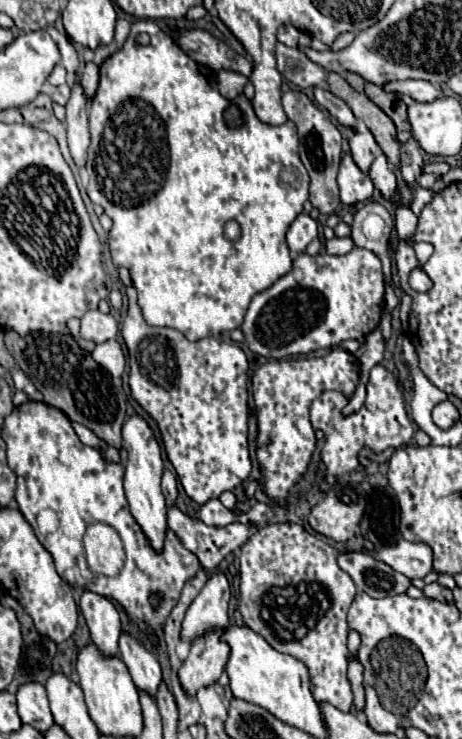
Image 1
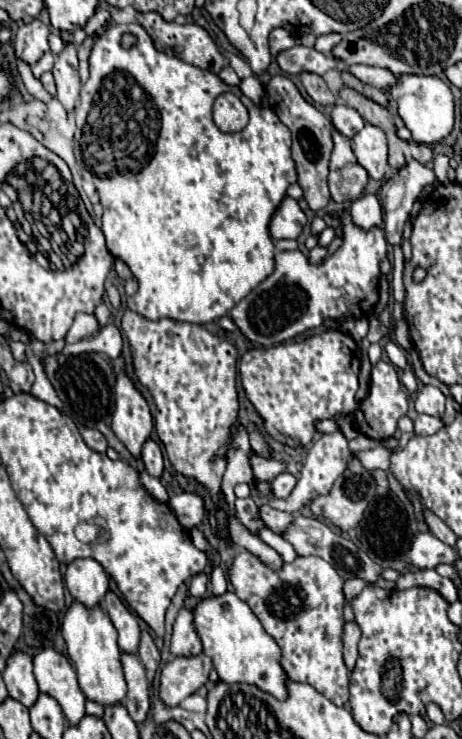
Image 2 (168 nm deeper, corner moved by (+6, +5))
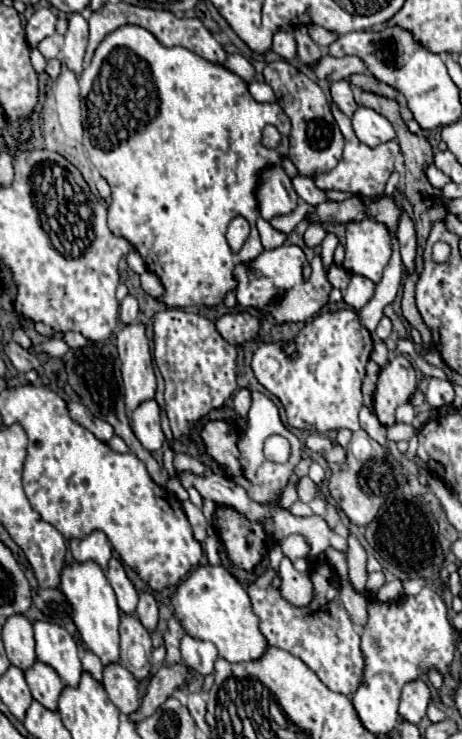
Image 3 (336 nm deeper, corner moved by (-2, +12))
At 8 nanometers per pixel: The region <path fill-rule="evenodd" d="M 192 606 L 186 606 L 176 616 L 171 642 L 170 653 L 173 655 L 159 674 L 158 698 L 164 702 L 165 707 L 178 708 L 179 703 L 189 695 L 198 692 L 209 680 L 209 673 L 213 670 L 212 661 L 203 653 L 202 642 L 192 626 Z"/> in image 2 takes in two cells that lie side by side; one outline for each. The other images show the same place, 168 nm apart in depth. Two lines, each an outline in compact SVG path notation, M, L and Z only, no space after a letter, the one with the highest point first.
M192 606L184 607L176 616L169 645L173 657L193 657L203 653L202 642L192 626L192 621Z
M204 653L193 657L173 657L159 674L158 698L162 699L165 707L178 708L183 699L198 692L209 681L209 673L212 670L212 661Z

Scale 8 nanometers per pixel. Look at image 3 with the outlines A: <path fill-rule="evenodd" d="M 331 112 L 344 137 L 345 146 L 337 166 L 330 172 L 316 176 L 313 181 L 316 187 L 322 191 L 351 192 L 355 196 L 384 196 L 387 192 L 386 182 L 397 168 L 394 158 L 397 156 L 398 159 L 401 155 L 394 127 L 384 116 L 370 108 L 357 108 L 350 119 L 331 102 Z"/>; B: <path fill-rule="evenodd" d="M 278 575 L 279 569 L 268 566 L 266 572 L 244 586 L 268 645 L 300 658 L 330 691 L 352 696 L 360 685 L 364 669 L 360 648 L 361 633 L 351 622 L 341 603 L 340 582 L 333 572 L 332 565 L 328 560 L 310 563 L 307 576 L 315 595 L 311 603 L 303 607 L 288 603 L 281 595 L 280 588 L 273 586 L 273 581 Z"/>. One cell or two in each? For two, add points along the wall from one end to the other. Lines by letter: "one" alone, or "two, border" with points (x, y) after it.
A: two, border (351, 119), (355, 135), (365, 145), (374, 147), (385, 141), (395, 140)
B: one

